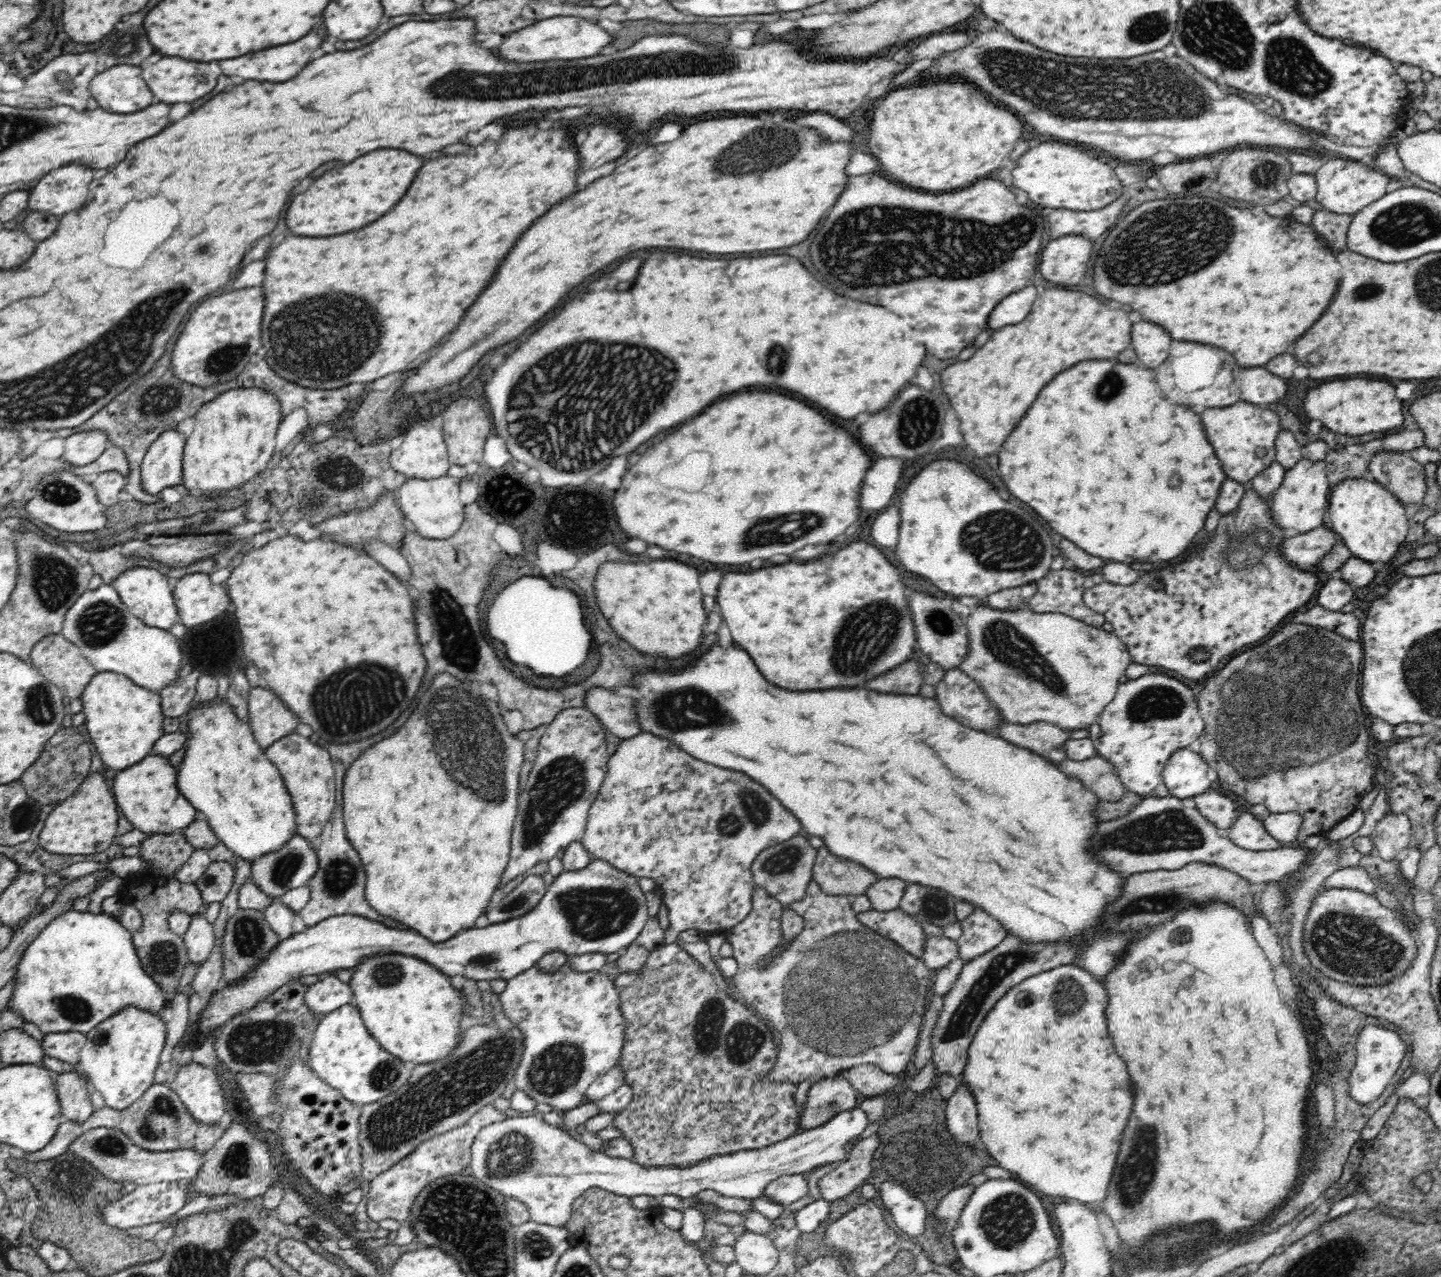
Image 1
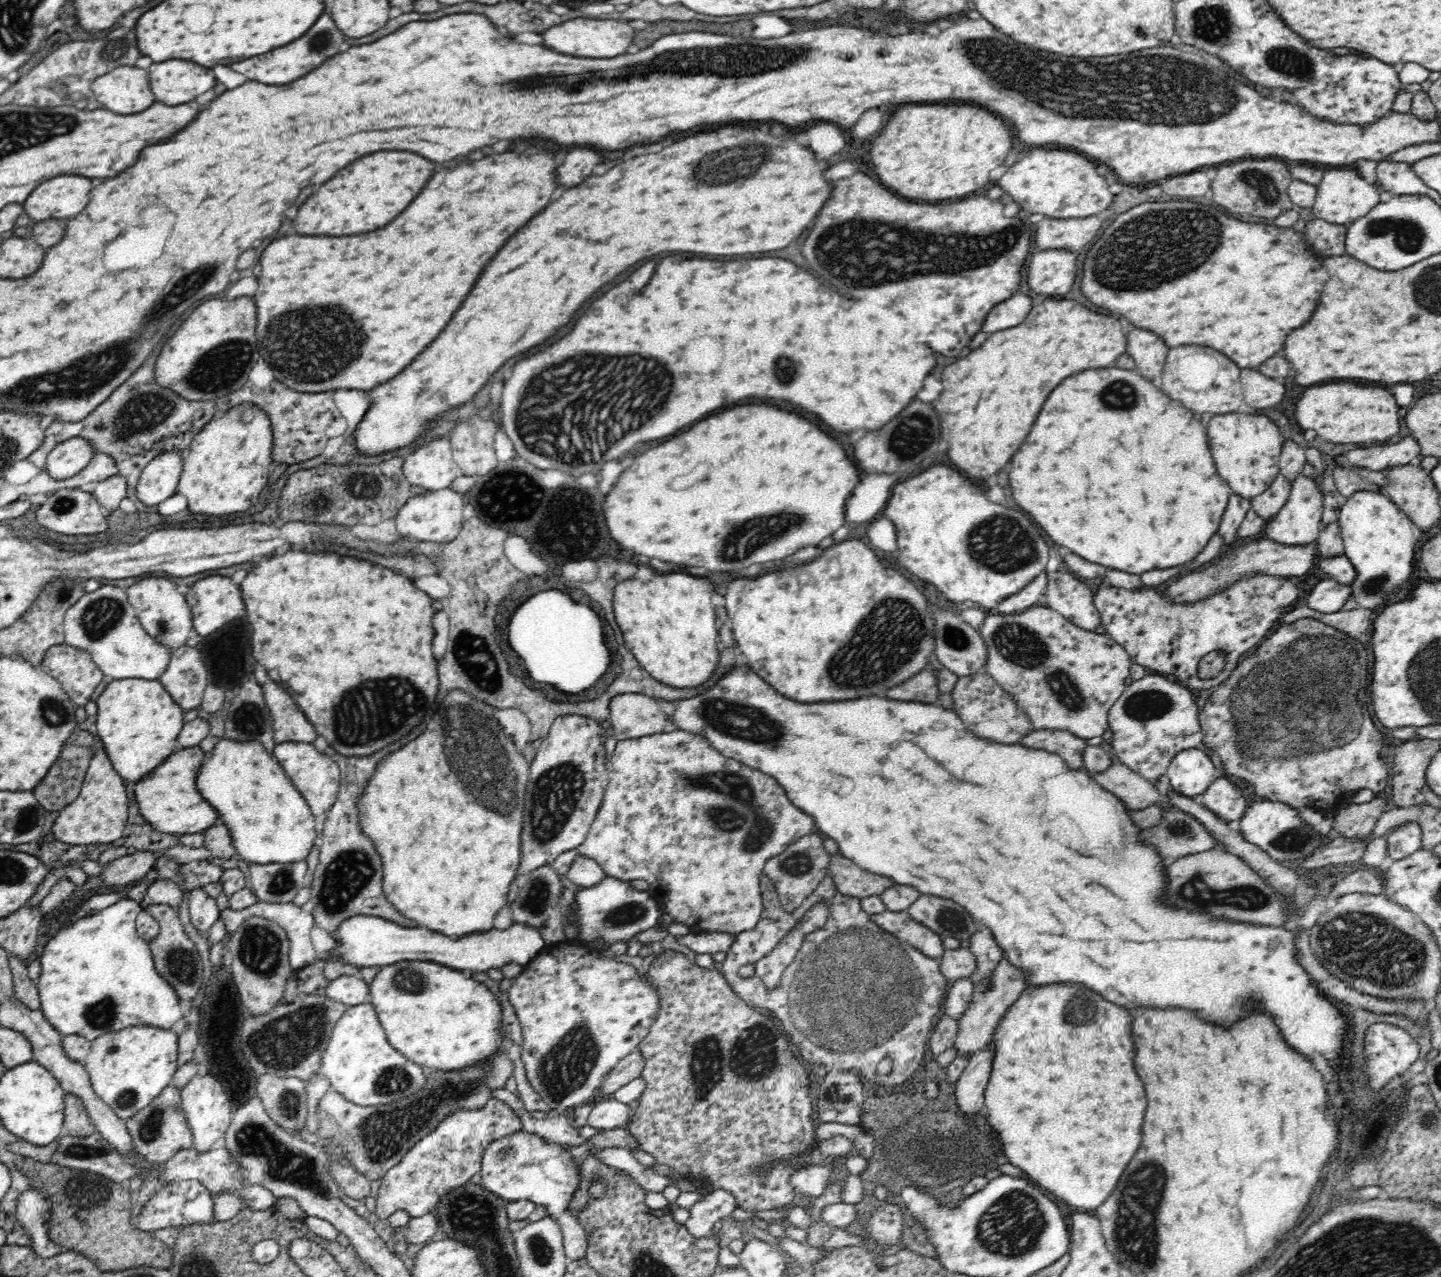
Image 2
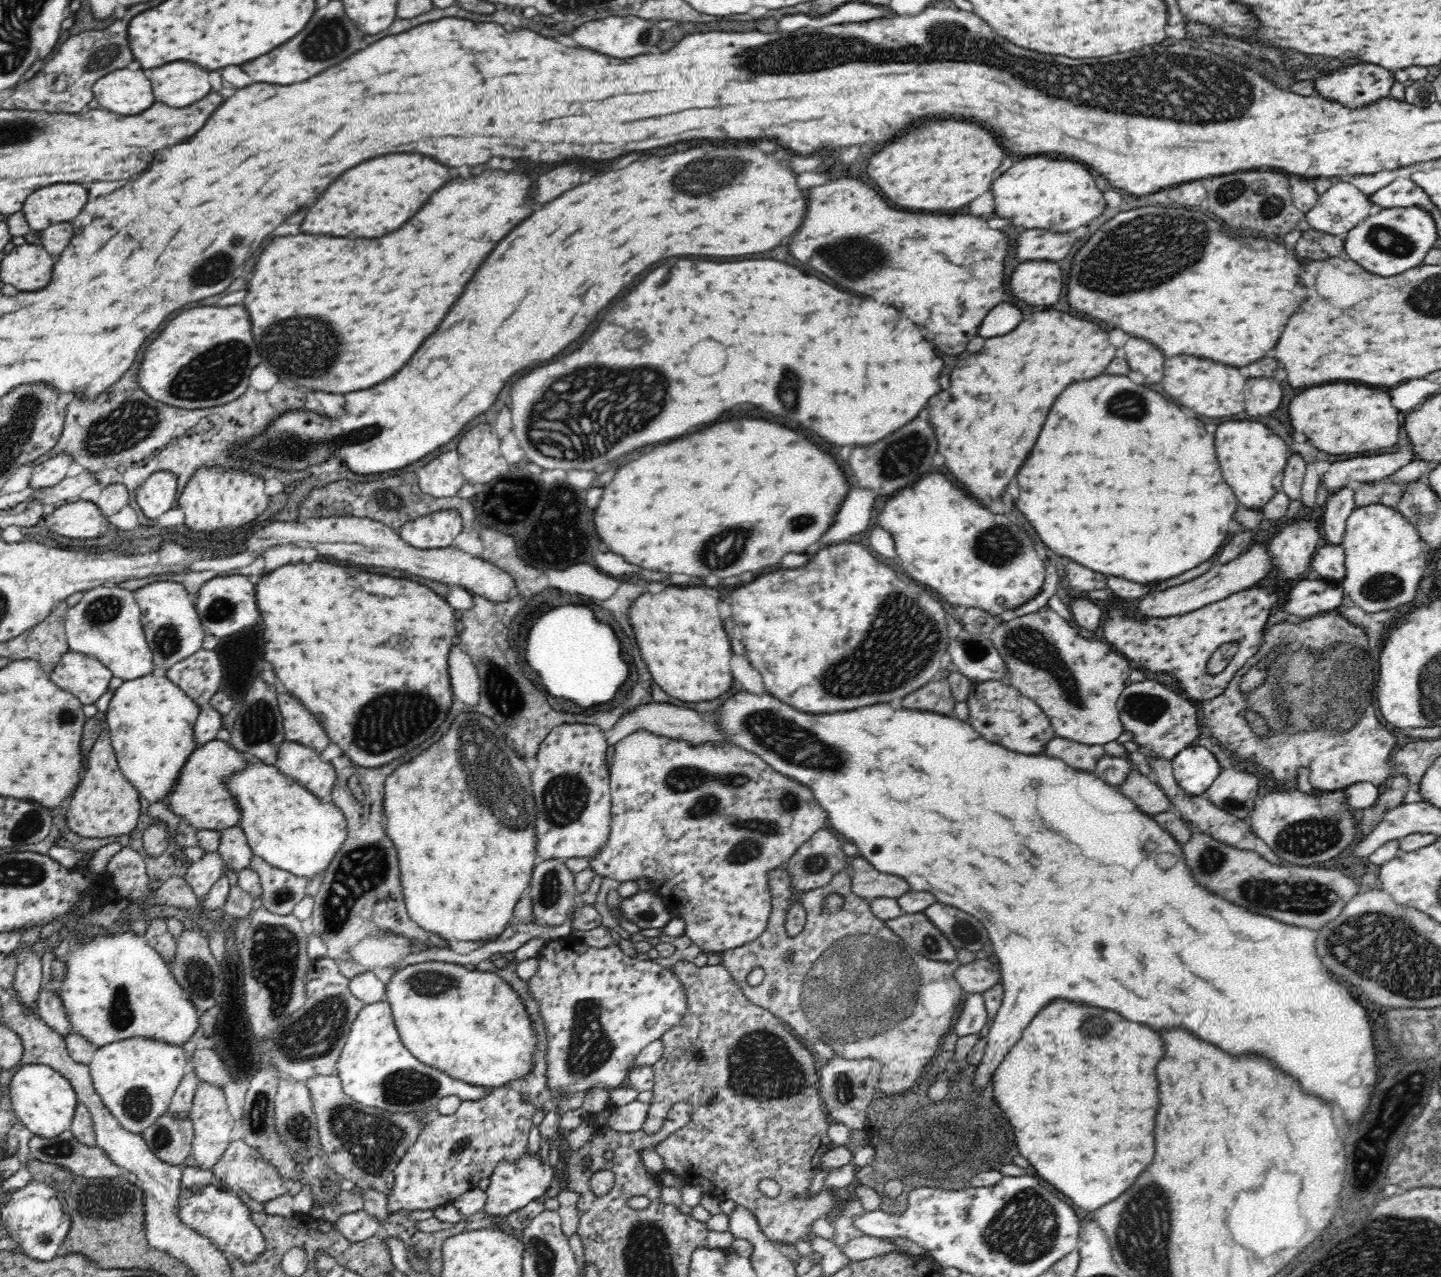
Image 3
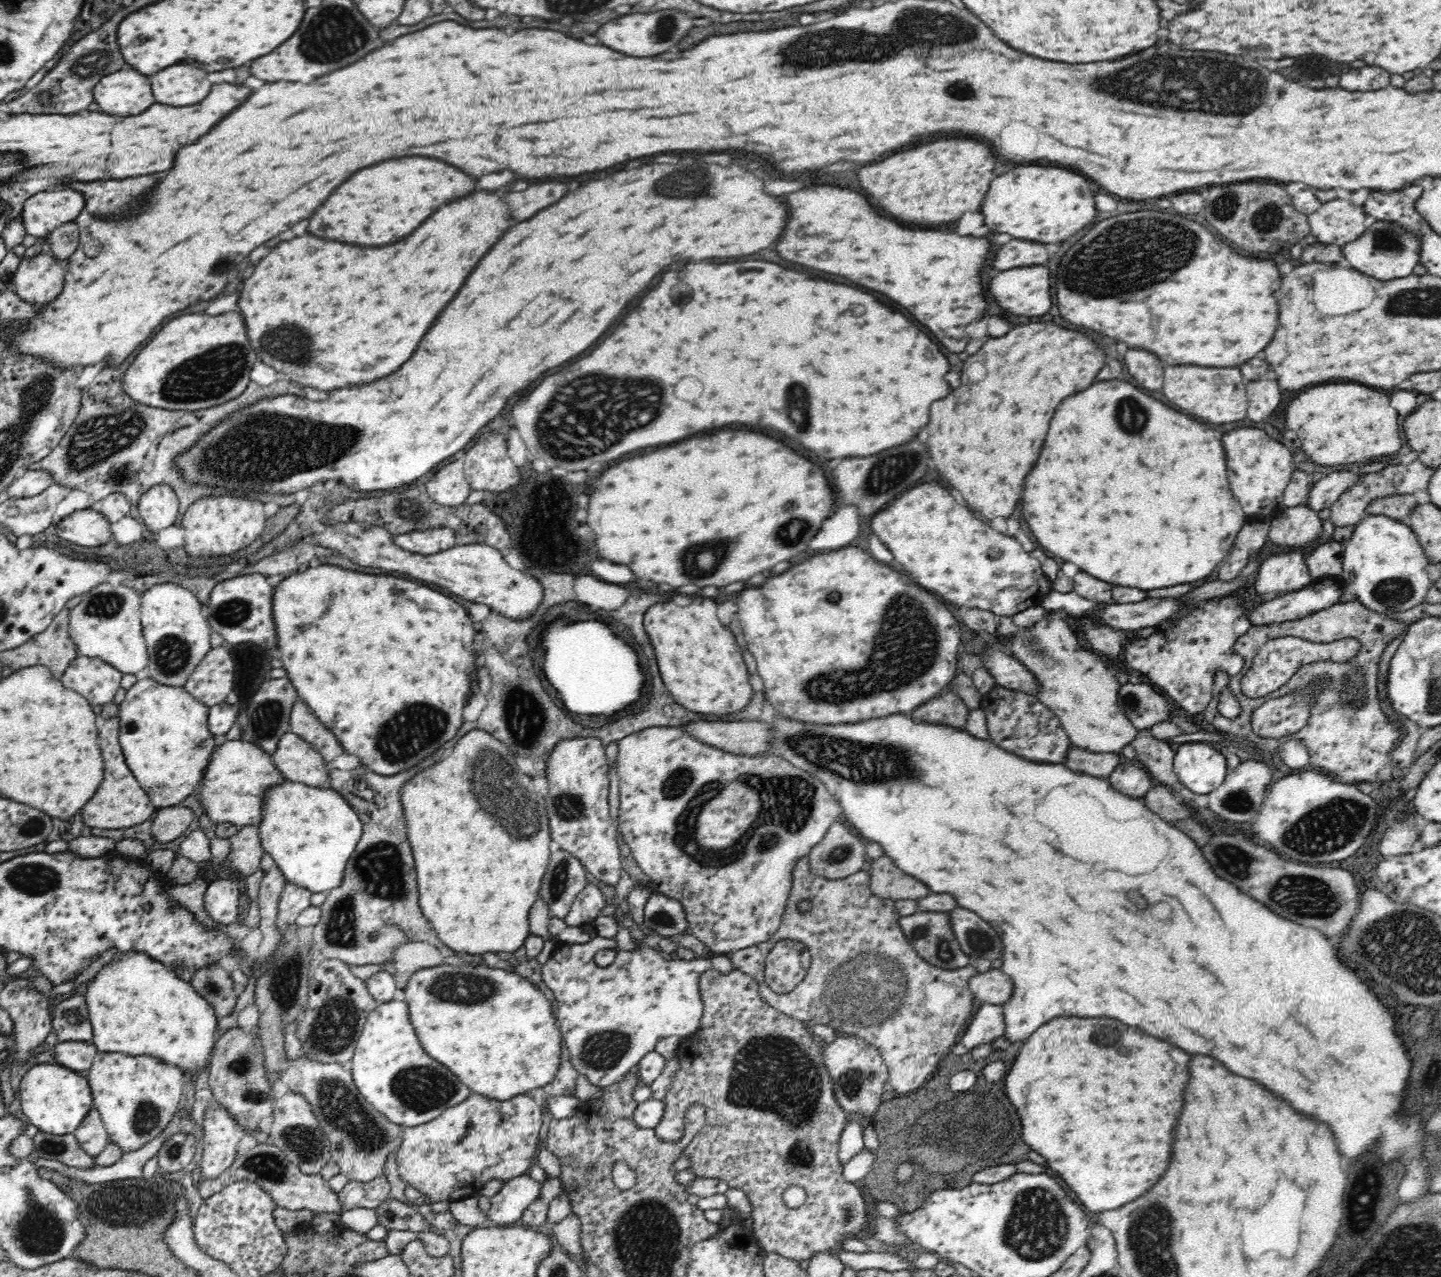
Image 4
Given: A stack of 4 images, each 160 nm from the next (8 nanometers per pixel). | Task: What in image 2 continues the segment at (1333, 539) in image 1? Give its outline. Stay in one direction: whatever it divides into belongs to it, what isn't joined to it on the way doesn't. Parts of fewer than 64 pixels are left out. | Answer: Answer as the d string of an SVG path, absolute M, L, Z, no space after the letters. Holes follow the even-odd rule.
M1262 539L1253 543L1236 549L1231 555L1221 561L1217 561L1207 569L1192 573L1184 578L1173 582L1167 588L1167 596L1169 600L1174 602L1196 602L1204 596L1210 596L1222 588L1226 588L1228 584L1246 578L1248 574L1271 574L1272 576L1302 576L1306 574L1312 566L1314 566L1314 559L1317 558L1317 541L1310 542L1310 544L1280 544L1272 539Z

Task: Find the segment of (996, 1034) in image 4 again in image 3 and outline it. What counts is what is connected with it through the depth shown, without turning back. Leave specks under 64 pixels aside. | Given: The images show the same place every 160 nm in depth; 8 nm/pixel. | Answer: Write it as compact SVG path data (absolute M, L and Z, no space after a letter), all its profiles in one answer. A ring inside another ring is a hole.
M978 992L966 993L962 1011L952 1029L958 1036L968 1036L968 1034L985 1033L989 1024L984 997Z

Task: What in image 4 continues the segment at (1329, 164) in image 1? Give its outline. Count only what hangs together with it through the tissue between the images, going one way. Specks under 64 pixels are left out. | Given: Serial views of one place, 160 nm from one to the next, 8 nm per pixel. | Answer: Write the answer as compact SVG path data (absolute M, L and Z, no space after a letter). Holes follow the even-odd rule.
M1348 199L1321 204L1321 208L1308 215L1307 220L1316 240L1343 247L1366 231L1372 218L1366 215L1364 206Z

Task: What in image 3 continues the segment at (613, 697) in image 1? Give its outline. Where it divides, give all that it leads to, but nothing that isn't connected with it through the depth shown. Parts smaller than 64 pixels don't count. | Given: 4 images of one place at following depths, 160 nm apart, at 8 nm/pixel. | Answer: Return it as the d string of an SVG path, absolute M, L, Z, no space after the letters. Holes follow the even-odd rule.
M652 702L644 705L636 706L624 716L620 716L618 721L611 730L604 731L608 745L616 745L620 740L634 734L634 732L650 732L657 736L664 736L670 739L684 740L698 745L701 743L725 743L725 736L716 727L716 723L712 721L713 717L703 715L694 710L672 704L660 704L660 702Z

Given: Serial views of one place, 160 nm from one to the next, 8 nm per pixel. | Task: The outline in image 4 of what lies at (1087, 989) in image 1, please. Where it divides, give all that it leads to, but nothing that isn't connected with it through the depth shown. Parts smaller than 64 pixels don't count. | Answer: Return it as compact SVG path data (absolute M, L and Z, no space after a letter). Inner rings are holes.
M1056 1016L1052 1020L1046 1020L1042 1026L1036 1030L1022 1042L1022 1046L1018 1050L1014 1064L1010 1068L1010 1074L1006 1074L1004 1078L1004 1088L1006 1094L1010 1098L1010 1102L1016 1106L1016 1112L1022 1120L1022 1140L1026 1140L1026 1144L1038 1152L1040 1156L1046 1158L1048 1168L1058 1174L1068 1186L1070 1190L1078 1196L1078 1200L1090 1210L1090 1212L1104 1212L1104 1210L1112 1210L1112 1208L1120 1208L1122 1204L1136 1200L1142 1192L1150 1190L1162 1176L1162 1172L1168 1168L1170 1162L1170 1152L1172 1152L1172 1130L1176 1124L1176 1118L1180 1114L1182 1108L1182 1090L1188 1084L1188 1060L1190 1056L1168 1044L1162 1042L1150 1034L1142 1032L1142 1046L1124 1046L1124 1044L1132 1044L1134 1040L1128 1038L1132 1036L1132 1032L1128 1030L1126 1024L1112 1020L1112 1018L1074 1018L1074 1016Z

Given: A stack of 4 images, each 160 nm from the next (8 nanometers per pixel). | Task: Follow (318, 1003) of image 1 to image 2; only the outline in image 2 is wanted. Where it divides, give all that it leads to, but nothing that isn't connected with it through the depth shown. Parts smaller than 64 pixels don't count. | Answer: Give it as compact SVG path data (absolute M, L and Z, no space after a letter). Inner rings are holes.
M357 974L342 975L330 980L324 988L324 994L332 1001L344 1003L344 1005L356 1006L368 1003L368 984Z

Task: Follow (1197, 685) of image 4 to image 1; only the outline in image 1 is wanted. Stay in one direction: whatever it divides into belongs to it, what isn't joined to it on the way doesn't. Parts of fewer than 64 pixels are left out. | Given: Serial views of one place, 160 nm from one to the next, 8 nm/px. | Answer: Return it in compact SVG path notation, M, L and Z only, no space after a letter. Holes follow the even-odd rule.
M1253 488L1245 490L1238 500L1238 506L1232 512L1222 512L1216 528L1204 534L1202 546L1199 543L1199 550L1188 556L1186 560L1165 567L1156 567L1156 570L1154 568L1144 570L1129 585L1112 584L1106 581L1097 585L1090 583L1082 594L1084 604L1094 612L1105 616L1105 620L1112 624L1113 632L1126 645L1131 662L1173 670L1178 672L1180 677L1183 676L1192 681L1200 680L1206 674L1222 669L1226 664L1226 656L1230 658L1234 652L1240 652L1244 644L1248 646L1248 644L1260 642L1272 630L1276 631L1288 614L1296 613L1300 606L1304 608L1323 580L1323 575L1302 571L1285 559L1281 543L1286 540L1289 533L1280 528L1274 520L1270 501L1264 500ZM1252 526L1260 526L1260 530L1257 530L1257 527L1254 530ZM1236 532L1248 532L1244 533L1245 538L1235 549L1237 557L1244 558L1252 555L1247 563L1260 564L1253 568L1235 570L1221 559L1222 550L1228 546L1225 536L1232 536ZM1209 533L1210 536L1207 535ZM1257 548L1259 552L1261 548L1263 549L1262 562L1261 557L1257 555ZM1156 578L1162 578L1164 590L1156 591L1148 587L1148 582ZM1198 646L1204 646L1210 650L1210 657L1205 662L1193 662L1188 657L1188 654Z

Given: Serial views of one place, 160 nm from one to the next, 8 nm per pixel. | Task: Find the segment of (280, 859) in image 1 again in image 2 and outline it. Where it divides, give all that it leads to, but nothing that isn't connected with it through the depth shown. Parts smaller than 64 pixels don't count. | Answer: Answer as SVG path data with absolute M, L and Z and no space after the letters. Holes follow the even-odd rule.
M306 860L250 864L250 886L262 902L278 904L292 902L294 896L304 888L304 876L309 870Z

